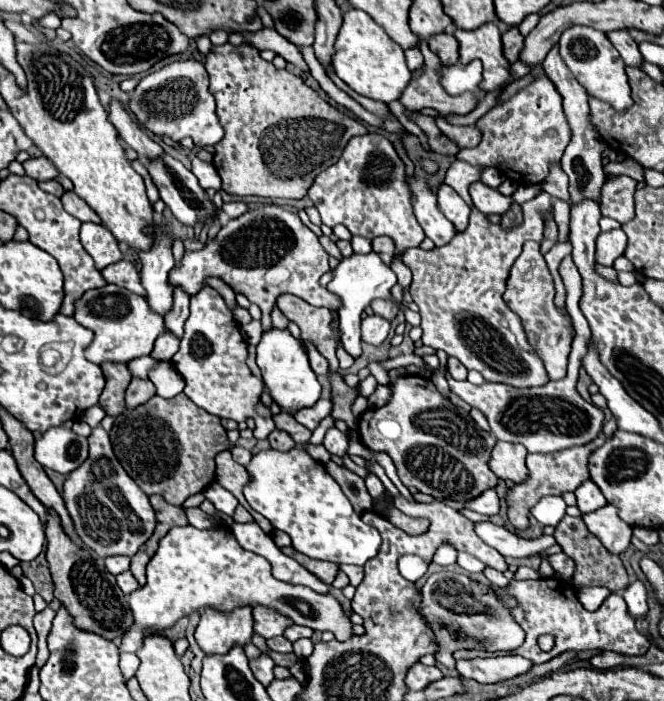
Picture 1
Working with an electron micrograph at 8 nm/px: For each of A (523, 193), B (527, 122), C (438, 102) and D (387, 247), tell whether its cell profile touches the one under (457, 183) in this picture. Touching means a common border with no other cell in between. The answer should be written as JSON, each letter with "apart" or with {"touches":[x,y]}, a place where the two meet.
{"A":"apart","B":{"touches":[469,163]},"C":"apart","D":"apart"}

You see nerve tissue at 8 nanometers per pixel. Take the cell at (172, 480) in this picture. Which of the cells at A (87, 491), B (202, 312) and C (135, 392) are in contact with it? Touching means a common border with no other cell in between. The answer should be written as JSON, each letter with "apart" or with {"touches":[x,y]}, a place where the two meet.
{"A":{"touches":[124,468]},"B":{"touches":[200,407]},"C":{"touches":[142,404]}}

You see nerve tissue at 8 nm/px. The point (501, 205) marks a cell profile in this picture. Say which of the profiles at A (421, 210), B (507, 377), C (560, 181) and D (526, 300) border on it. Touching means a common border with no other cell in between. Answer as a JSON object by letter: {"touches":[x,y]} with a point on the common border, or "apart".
{"A":"apart","B":{"touches":[479,210]},"C":"apart","D":"apart"}

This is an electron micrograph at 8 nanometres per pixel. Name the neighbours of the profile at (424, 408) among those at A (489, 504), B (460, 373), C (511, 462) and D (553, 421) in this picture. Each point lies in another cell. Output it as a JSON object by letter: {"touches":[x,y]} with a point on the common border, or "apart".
{"A":{"touches":[479,495]},"B":"apart","C":{"touches":[489,462]},"D":{"touches":[494,435]}}

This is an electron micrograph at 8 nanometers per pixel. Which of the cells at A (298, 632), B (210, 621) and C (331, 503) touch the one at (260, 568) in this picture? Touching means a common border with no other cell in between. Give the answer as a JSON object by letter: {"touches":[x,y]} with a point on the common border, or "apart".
{"A":{"touches":[303,625]},"B":{"touches":[226,612]},"C":"apart"}

